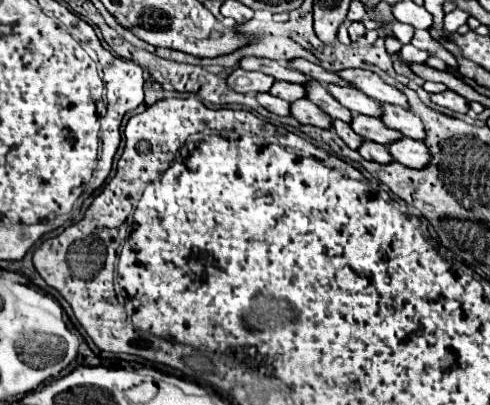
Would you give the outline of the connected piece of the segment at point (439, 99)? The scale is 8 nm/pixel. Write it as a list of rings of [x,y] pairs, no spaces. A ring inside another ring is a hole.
[[[446,89],[442,93],[430,93],[430,99],[432,99],[432,103],[446,107],[454,113],[466,113],[468,111],[468,101],[450,89]]]

